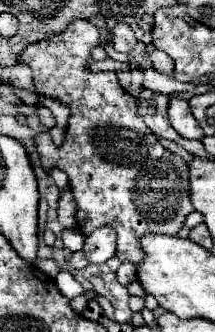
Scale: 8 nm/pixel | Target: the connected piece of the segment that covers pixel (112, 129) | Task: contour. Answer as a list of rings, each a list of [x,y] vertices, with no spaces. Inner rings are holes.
[[[79,19],[73,21],[73,25],[67,27],[63,33],[55,35],[55,39],[27,45],[19,55],[19,63],[25,63],[33,69],[33,81],[39,95],[49,93],[53,95],[53,99],[65,103],[71,109],[65,141],[61,147],[55,147],[53,159],[47,159],[47,133],[37,135],[35,143],[41,155],[41,163],[47,171],[51,167],[59,167],[69,175],[69,183],[77,201],[77,227],[83,231],[83,235],[89,235],[101,225],[113,225],[119,237],[117,257],[121,261],[137,265],[143,257],[139,249],[141,235],[177,235],[185,223],[185,217],[193,211],[193,205],[189,201],[189,173],[187,163],[179,155],[169,153],[145,125],[143,117],[137,111],[137,99],[119,85],[117,75],[113,71],[91,73],[87,69],[87,61],[91,61],[89,53],[95,45],[99,45],[99,29],[93,23]]]

